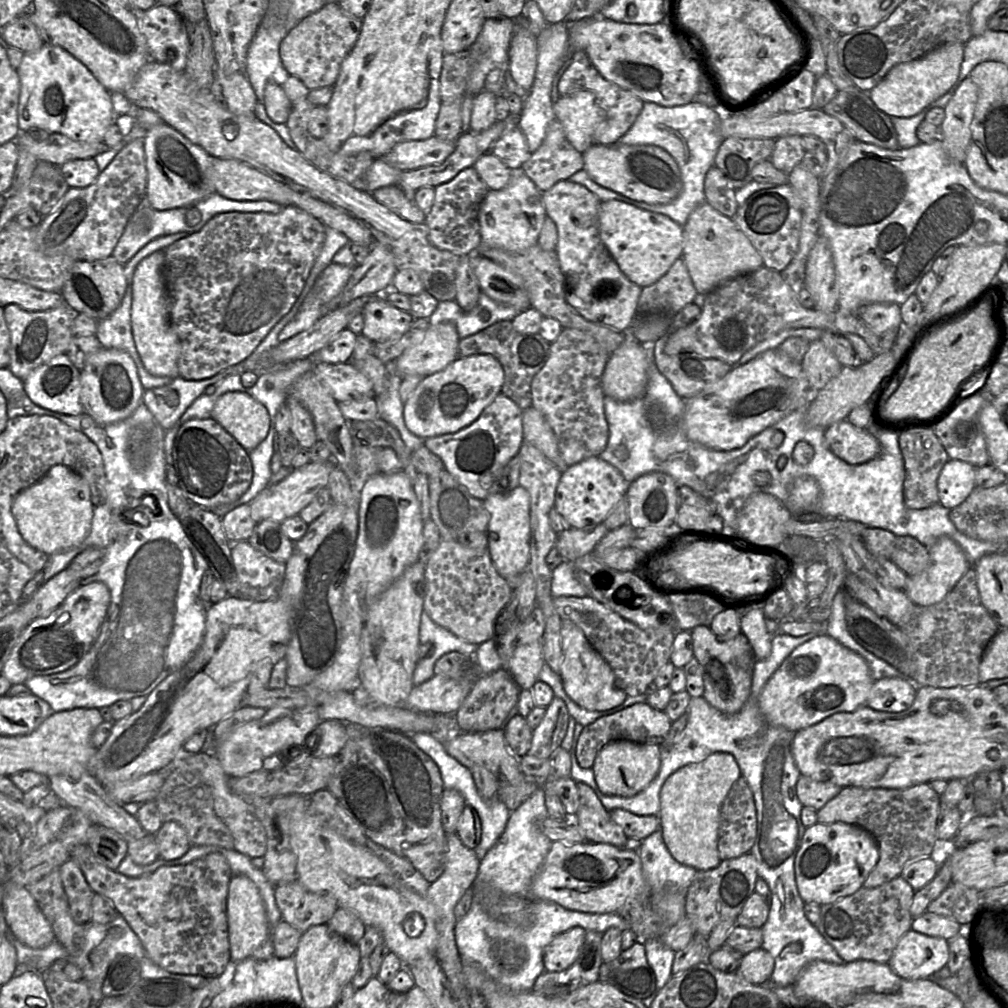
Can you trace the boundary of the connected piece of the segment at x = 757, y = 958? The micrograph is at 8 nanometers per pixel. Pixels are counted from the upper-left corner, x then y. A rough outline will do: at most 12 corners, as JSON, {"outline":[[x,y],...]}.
{"outline":[[760,948],[744,955],[735,973],[768,984],[774,958]]}

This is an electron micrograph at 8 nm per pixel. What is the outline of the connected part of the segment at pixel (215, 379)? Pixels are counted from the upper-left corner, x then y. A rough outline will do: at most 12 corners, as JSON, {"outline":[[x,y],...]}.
{"outline":[[241,362],[200,380],[176,377],[144,390],[142,403],[164,429],[172,428],[210,385],[242,374]]}

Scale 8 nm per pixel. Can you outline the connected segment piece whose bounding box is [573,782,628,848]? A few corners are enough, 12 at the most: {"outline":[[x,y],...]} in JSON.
{"outline":[[588,785],[573,821],[587,842],[623,848],[623,829]]}

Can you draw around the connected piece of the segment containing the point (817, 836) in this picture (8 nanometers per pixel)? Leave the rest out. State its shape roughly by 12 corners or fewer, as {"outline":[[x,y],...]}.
{"outline":[[807,827],[795,858],[805,903],[863,887],[879,861],[865,829]]}

